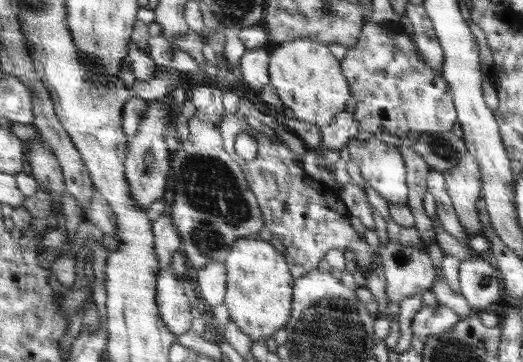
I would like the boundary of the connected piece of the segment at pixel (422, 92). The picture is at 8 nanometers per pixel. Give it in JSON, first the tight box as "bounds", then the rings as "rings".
{"bounds":[343,21,456,140],"rings":[[[370,21],[364,25],[358,43],[348,48],[344,56],[343,73],[351,82],[354,99],[351,110],[360,131],[374,134],[378,131],[386,131],[390,133],[390,136],[415,140],[428,132],[450,131],[456,123],[456,111],[454,111],[452,93],[450,93],[451,86],[448,85],[446,78],[438,74],[434,66],[428,65],[424,57],[418,55],[408,35],[398,33],[392,27],[384,27],[384,23],[380,24],[380,29],[378,29],[378,24]]]}

